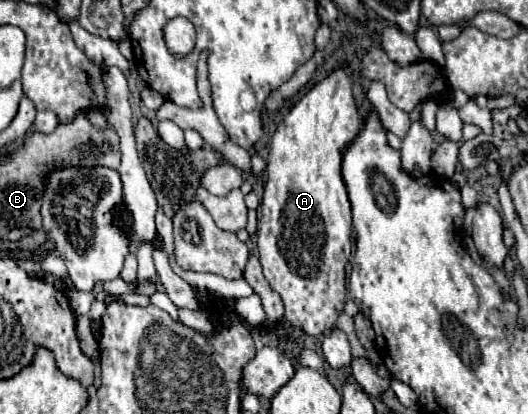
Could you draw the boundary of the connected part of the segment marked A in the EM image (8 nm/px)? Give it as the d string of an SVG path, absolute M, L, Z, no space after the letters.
M345 63L331 71L323 81L315 83L301 97L301 101L277 125L271 139L257 229L259 261L271 289L283 299L285 319L295 329L301 329L311 337L329 333L347 301L346 265L352 256L353 227L351 203L341 175L341 165L343 149L351 145L361 127L361 115L353 99L353 69Z

